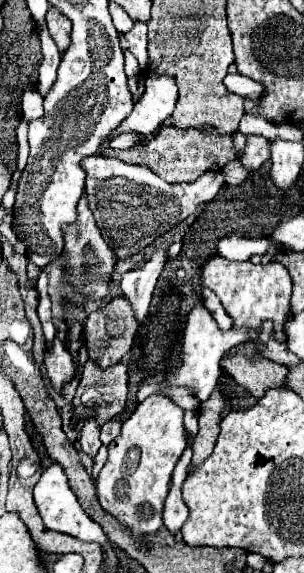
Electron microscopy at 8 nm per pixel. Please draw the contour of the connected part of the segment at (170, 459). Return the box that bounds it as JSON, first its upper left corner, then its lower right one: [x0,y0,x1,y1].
[95,394,187,538]

